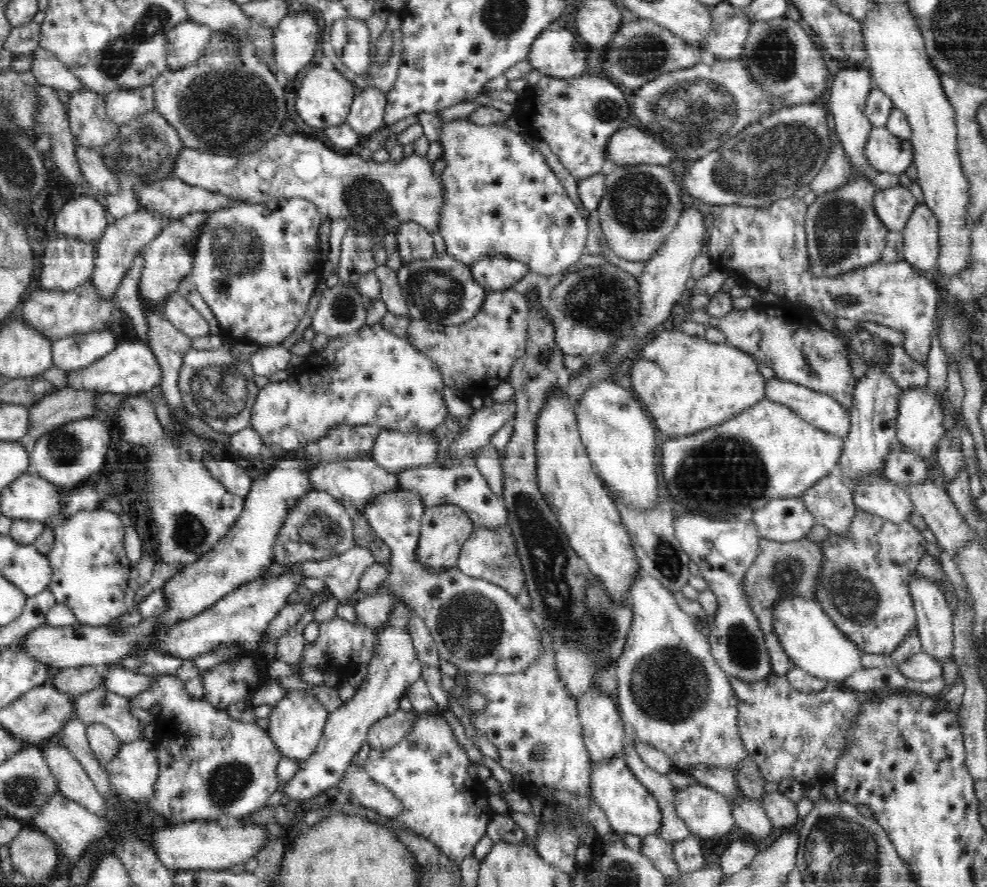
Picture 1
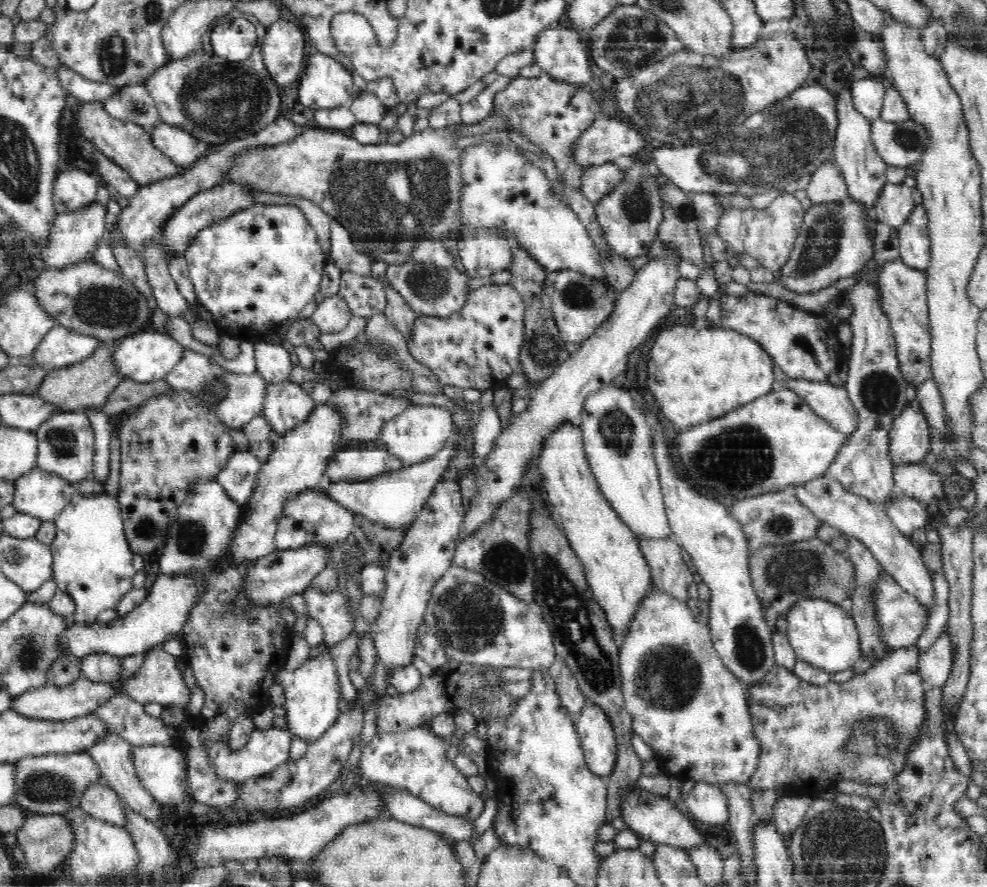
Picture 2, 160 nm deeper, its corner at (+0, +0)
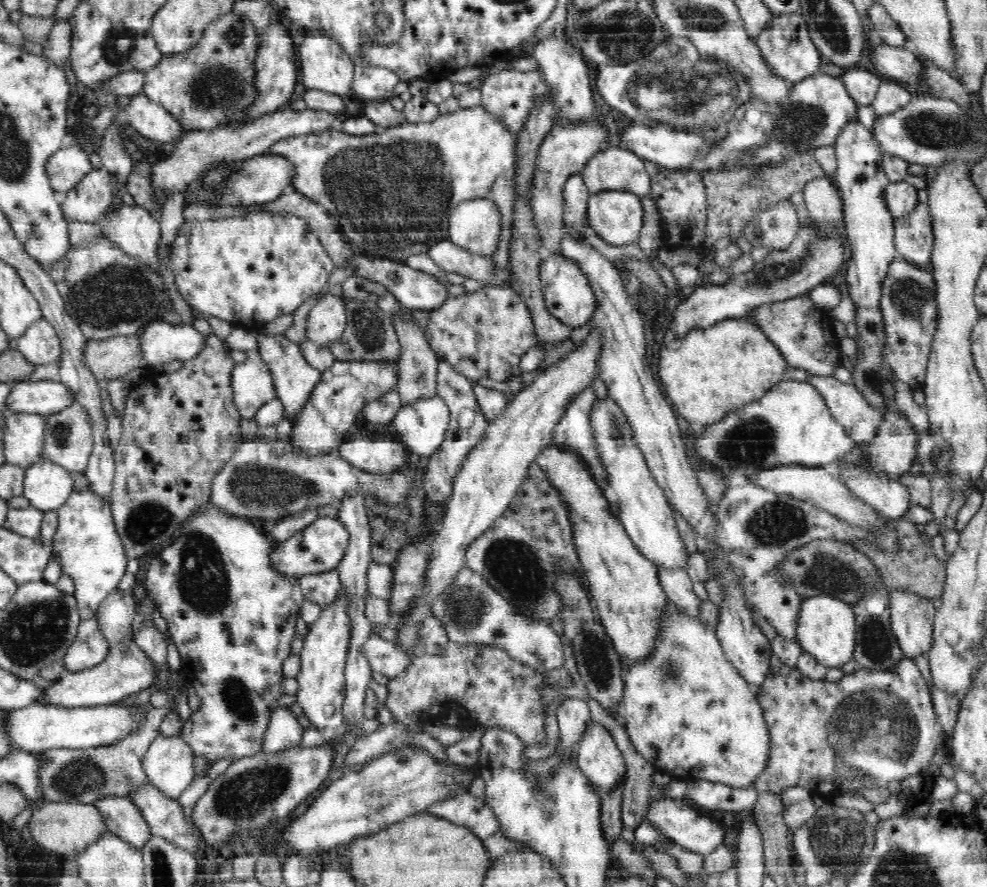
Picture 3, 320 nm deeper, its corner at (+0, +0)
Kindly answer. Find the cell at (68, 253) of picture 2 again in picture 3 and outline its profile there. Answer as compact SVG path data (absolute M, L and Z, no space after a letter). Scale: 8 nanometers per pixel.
M92 168L89 176L62 202L63 220L98 223L112 205L116 189L115 180L106 169Z

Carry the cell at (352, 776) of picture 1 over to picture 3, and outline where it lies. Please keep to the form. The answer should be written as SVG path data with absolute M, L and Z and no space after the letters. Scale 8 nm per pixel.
M470 794L432 803L427 813L434 818L448 820L451 824L466 828L473 836L482 840L500 830L500 821L490 806L485 800Z

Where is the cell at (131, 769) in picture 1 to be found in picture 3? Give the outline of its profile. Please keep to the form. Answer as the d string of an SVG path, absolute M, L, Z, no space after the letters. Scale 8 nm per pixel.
M159 734L143 755L143 774L147 782L177 801L196 776L194 756L192 747L181 735L168 737Z

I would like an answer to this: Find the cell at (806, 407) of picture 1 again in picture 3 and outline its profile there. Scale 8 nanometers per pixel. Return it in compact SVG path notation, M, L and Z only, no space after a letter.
M809 375L806 382L826 401L831 416L847 430L856 444L872 440L882 417L866 404L854 383L814 375Z

